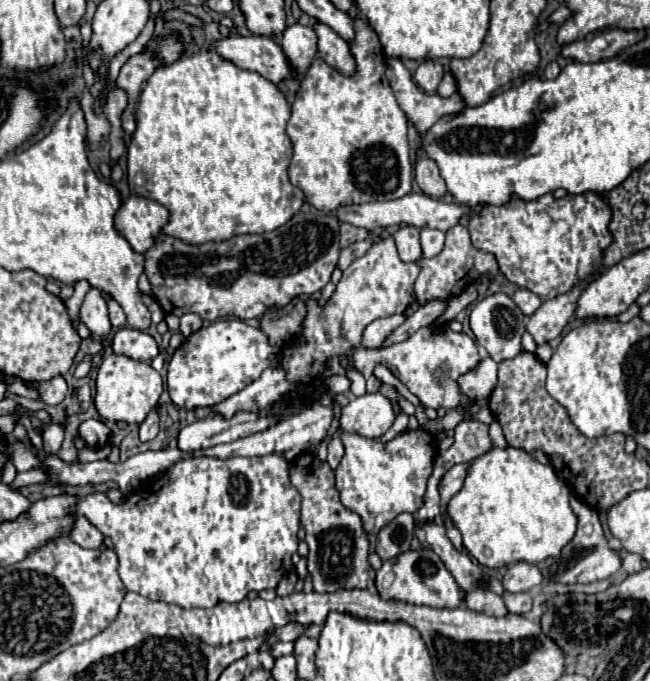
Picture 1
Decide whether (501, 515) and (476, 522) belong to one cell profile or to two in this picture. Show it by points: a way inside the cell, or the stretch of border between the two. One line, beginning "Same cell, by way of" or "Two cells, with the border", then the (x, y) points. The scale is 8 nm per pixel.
Same cell, by way of (487, 526)

